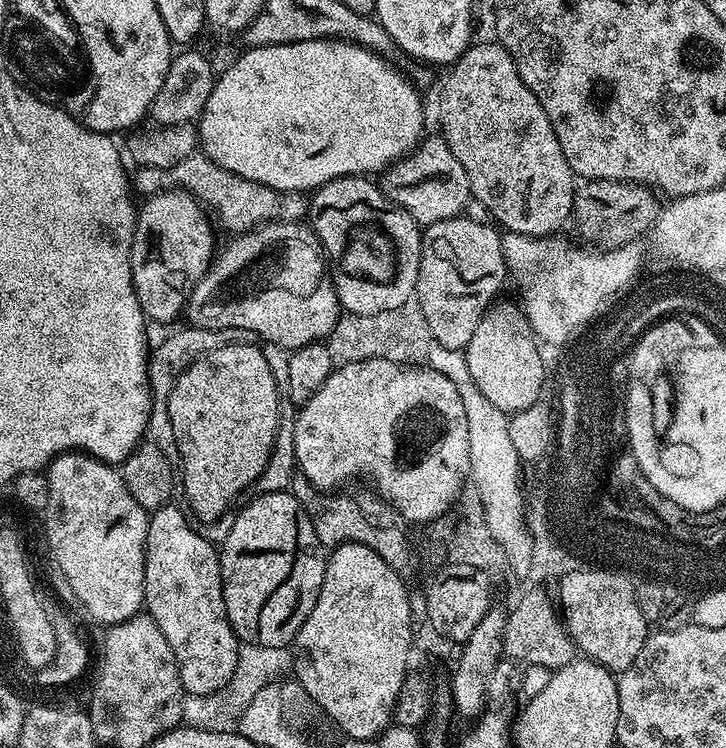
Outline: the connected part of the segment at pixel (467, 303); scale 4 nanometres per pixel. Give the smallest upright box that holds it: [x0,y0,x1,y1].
[414,214,510,351]

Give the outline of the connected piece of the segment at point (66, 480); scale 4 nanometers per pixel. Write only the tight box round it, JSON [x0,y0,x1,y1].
[42,450,149,626]

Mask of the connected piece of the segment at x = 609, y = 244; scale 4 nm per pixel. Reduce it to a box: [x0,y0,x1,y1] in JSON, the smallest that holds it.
[572,179,662,251]

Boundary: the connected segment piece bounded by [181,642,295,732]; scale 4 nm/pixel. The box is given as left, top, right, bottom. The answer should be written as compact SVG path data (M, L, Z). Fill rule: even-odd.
M242 642L238 650L238 662L235 664L234 674L226 686L214 694L190 695L185 693L182 704L183 718L181 723L188 728L206 730L207 732L231 731L239 721L246 706L253 701L258 690L271 683L279 673L288 675L293 671L295 657L293 651L287 647L258 646L256 643Z

